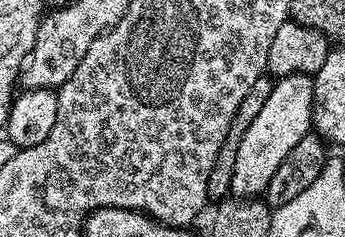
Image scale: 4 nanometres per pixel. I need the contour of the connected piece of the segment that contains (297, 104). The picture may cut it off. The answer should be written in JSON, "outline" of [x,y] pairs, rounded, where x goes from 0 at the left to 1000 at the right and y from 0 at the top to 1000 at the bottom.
{"outline":[[[855,312],[791,342],[771,443],[736,489],[736,523],[713,540],[701,608],[690,608],[690,675],[678,675],[672,819],[754,827],[774,806],[794,722],[829,675],[829,654],[904,549],[904,443],[910,439],[907,316]]]}

